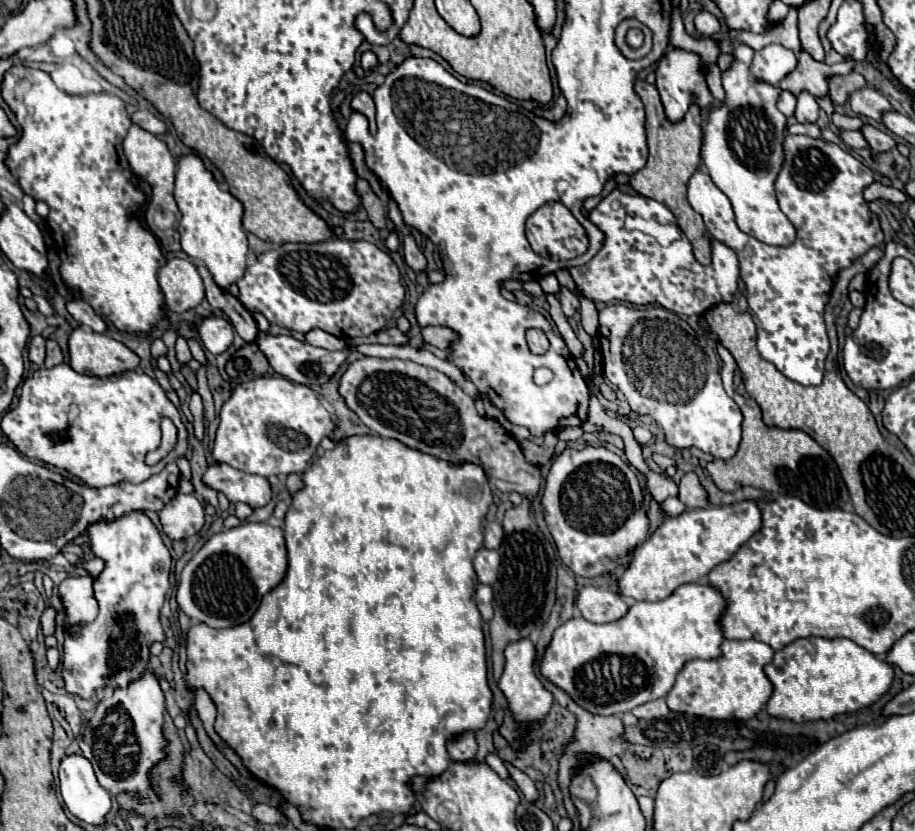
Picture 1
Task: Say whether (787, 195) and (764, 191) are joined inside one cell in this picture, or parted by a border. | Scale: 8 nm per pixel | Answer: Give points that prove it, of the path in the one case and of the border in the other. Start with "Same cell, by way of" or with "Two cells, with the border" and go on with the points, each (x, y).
Two cells, with the border (796, 234), (796, 228), (794, 228), (794, 225), (788, 220), (784, 212), (780, 210), (775, 191), (775, 183), (782, 169), (785, 155)

